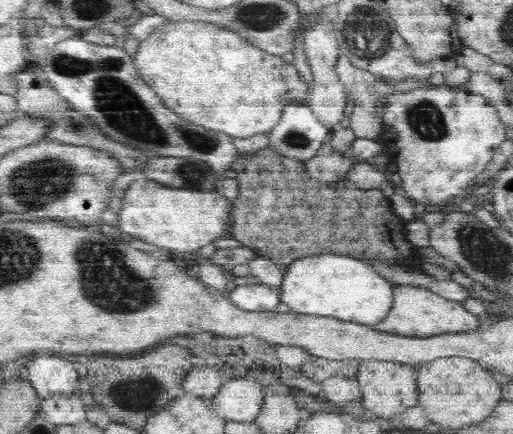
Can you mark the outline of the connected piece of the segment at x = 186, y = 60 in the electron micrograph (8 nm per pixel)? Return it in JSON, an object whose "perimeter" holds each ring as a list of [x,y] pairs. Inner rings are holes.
{"perimeter":[[[191,21],[165,23],[140,42],[133,58],[137,73],[169,109],[189,123],[231,137],[245,139],[267,133],[277,125],[286,105],[309,102],[308,85],[300,79],[292,63],[286,63],[279,55],[271,55],[253,47],[247,40],[227,29],[219,29],[215,24]]]}

